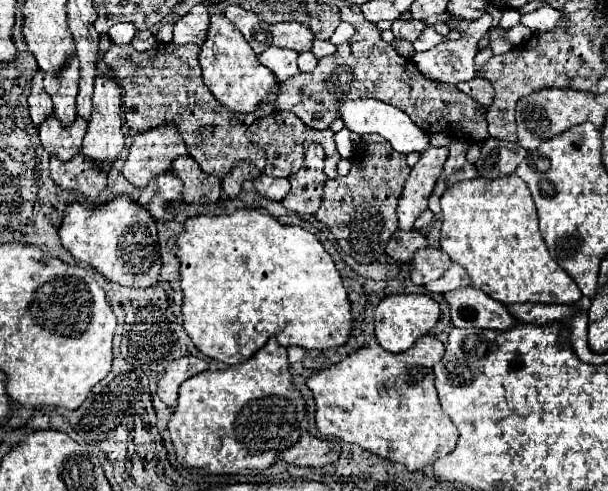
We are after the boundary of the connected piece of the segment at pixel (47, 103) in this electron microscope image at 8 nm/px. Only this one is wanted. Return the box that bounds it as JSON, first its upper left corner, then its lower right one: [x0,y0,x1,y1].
[28,71,52,125]

